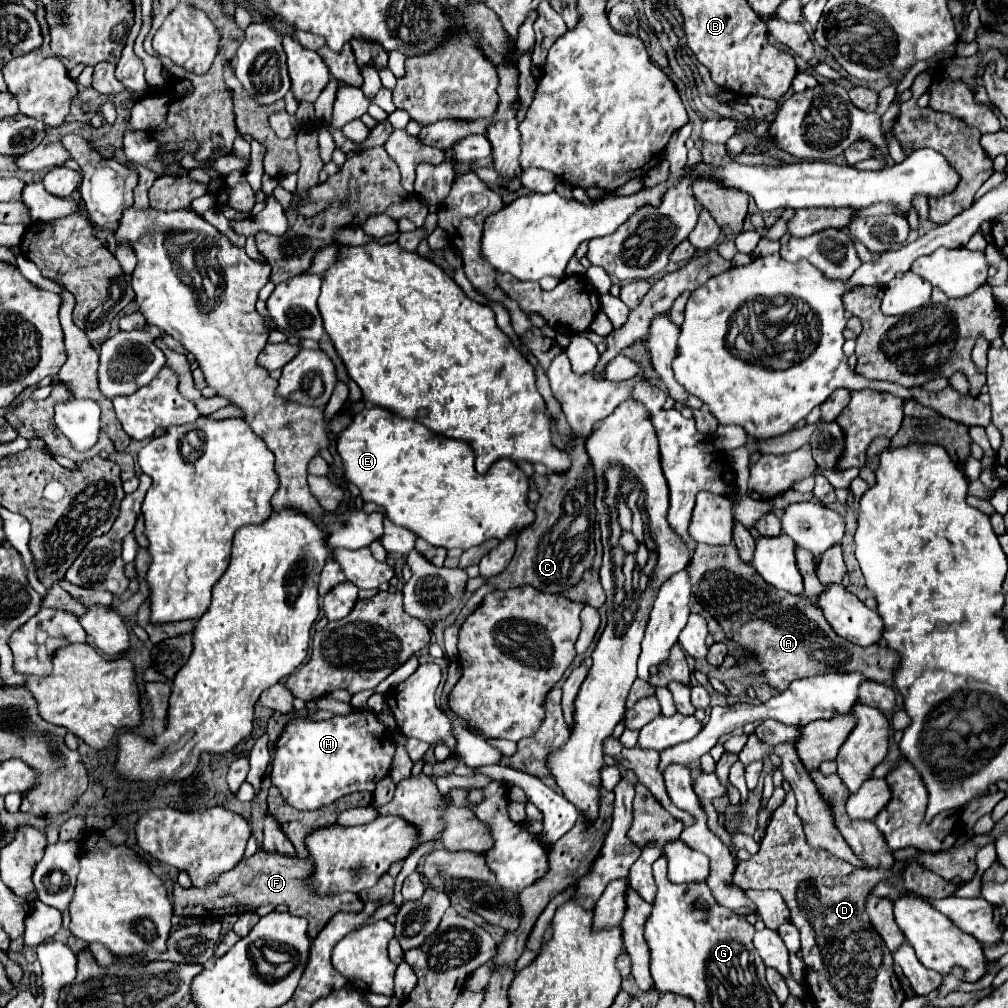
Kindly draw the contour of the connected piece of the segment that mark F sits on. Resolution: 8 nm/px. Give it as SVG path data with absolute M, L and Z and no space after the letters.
M259 850L249 860L241 860L239 866L235 866L231 872L225 872L209 884L205 890L199 888L181 888L175 884L173 892L173 908L177 916L195 916L195 918L223 918L225 914L241 914L241 912L255 912L259 916L265 916L267 912L275 910L279 904L287 904L289 912L293 916L303 916L309 920L307 934L309 938L315 938L325 924L337 914L337 912L361 912L363 902L357 894L341 894L341 896L319 896L313 890L307 888L309 870L313 870L311 860L301 858L289 858L283 854L269 854L265 850Z

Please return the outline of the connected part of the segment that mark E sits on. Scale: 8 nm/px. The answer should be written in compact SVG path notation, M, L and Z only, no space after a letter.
M365 408L361 410L347 430L341 432L337 440L337 452L343 460L345 478L353 482L365 502L373 502L385 508L391 522L409 528L413 534L423 538L433 546L461 548L479 546L491 538L503 542L507 536L523 532L535 522L535 512L529 508L529 488L531 480L517 468L513 460L499 458L485 474L479 474L473 466L473 450L463 440L451 440L441 434L433 434L423 424L415 420L403 420L389 414L385 408Z

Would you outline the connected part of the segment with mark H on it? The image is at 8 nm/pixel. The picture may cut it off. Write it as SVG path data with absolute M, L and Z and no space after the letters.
M353 710L347 716L333 716L331 720L289 720L283 734L277 740L271 780L281 790L285 802L291 804L293 808L317 810L351 792L361 792L361 790L373 792L375 774L377 780L389 774L393 754L395 754L395 740L391 738L391 734L385 732L385 726L369 710L361 710L361 712Z

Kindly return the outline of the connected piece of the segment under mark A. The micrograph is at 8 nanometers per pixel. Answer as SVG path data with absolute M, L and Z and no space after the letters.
M697 544L691 564L689 564L689 576L691 576L691 586L697 602L721 624L723 632L727 638L743 644L747 650L759 658L759 664L765 670L765 678L771 688L783 692L793 680L817 676L817 674L829 674L829 672L861 672L873 682L883 682L887 686L893 686L893 676L895 670L899 668L899 654L895 650L889 650L885 646L855 646L841 636L835 634L831 624L825 620L819 608L811 606L811 600L805 596L795 596L783 590L777 590L775 586L767 584L751 564L745 564L737 548L731 546L707 546L707 544Z

